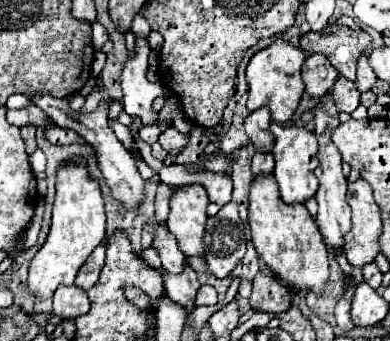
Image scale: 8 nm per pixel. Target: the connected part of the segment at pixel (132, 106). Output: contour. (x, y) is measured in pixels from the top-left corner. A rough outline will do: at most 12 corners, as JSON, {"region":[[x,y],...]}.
{"region":[[149,44],[137,52],[121,74],[123,108],[143,126],[159,124],[151,104],[165,94],[161,82],[145,78]]}

